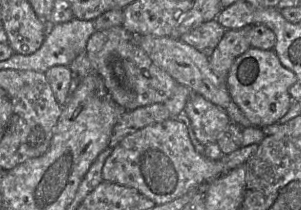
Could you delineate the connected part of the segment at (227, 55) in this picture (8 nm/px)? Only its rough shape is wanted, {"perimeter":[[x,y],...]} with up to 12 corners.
{"perimeter":[[252,27],[226,30],[209,58],[225,81],[235,59],[252,47]]}

